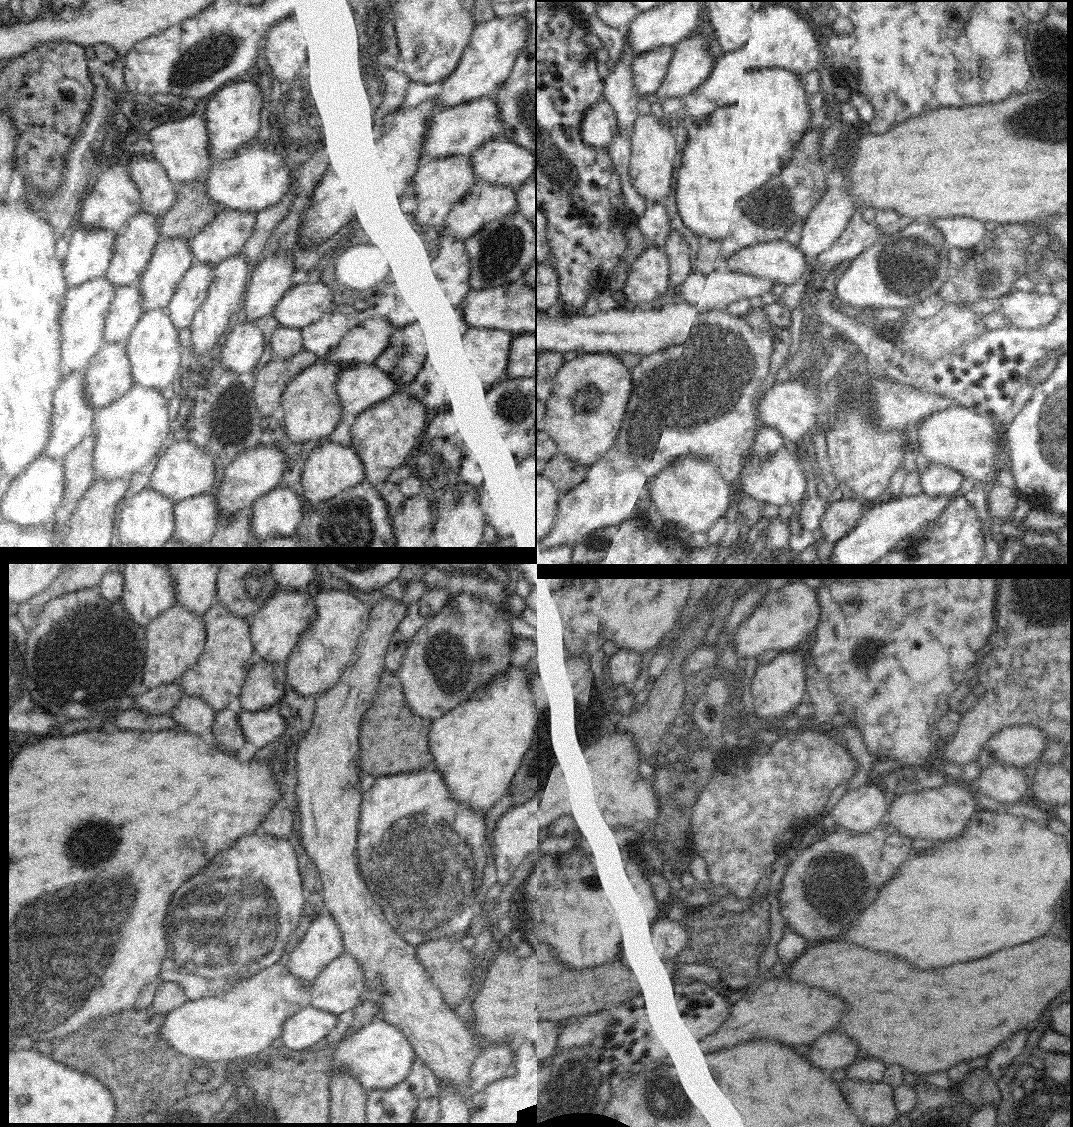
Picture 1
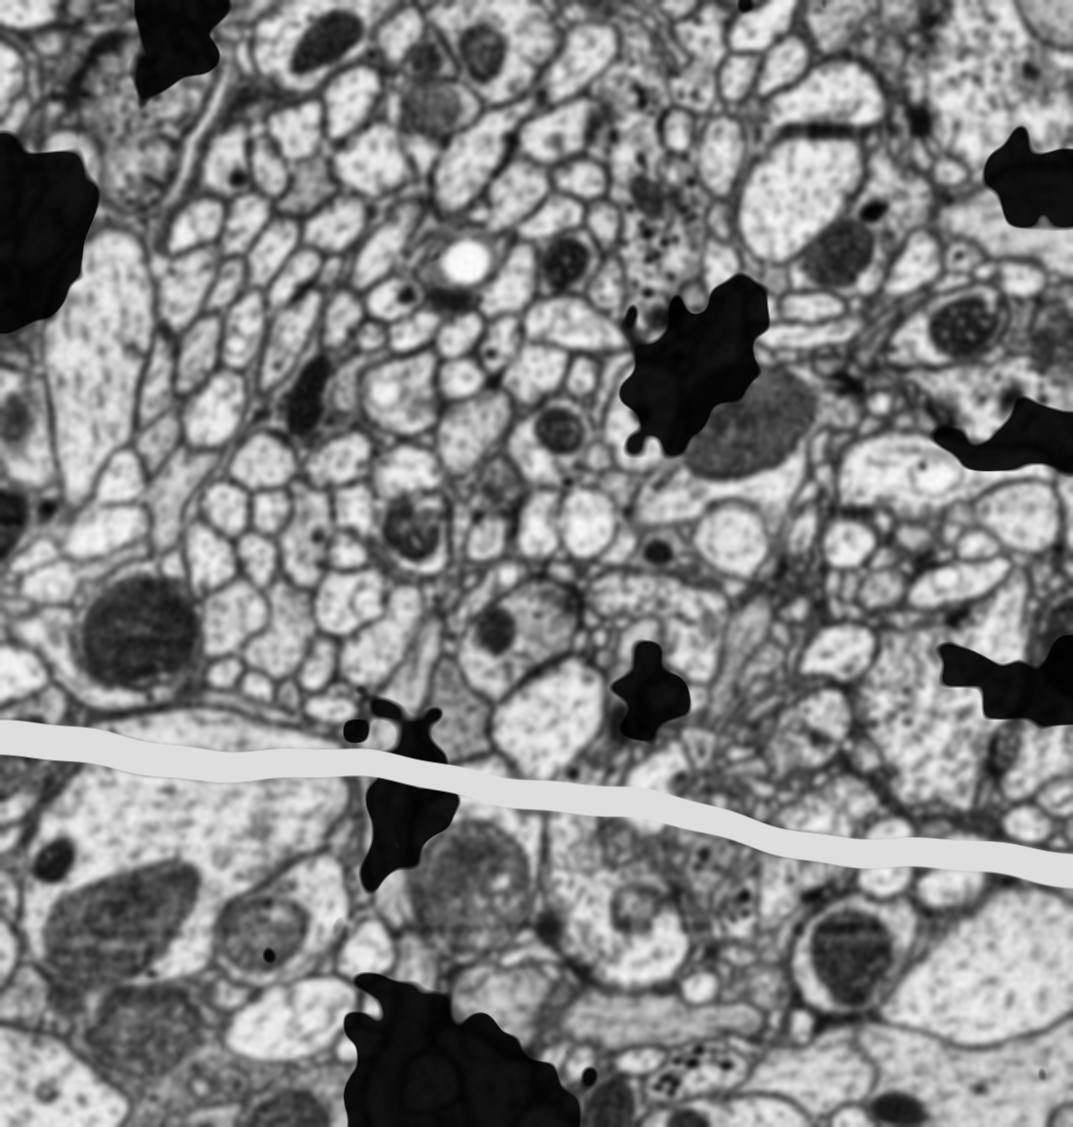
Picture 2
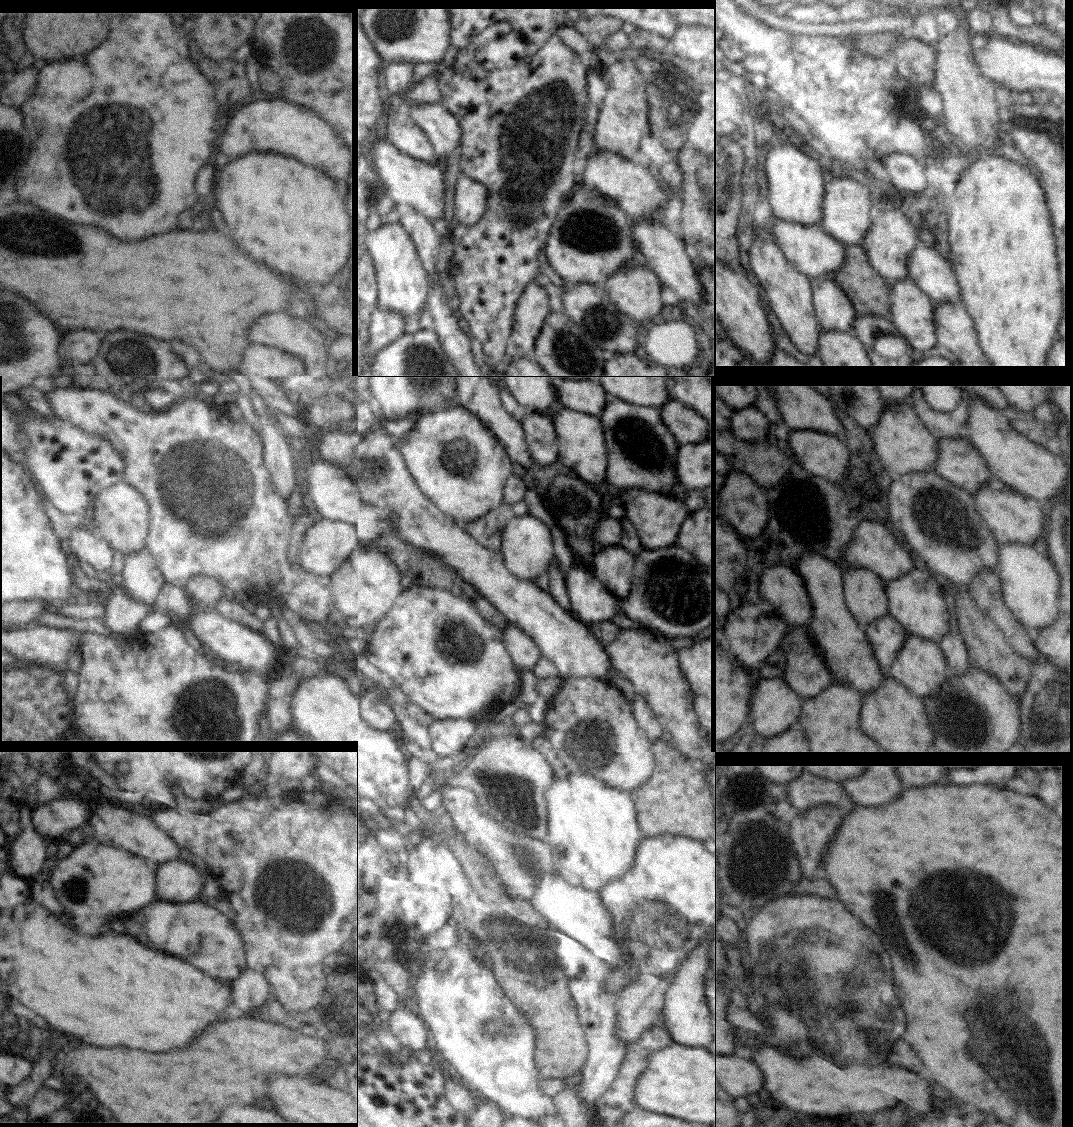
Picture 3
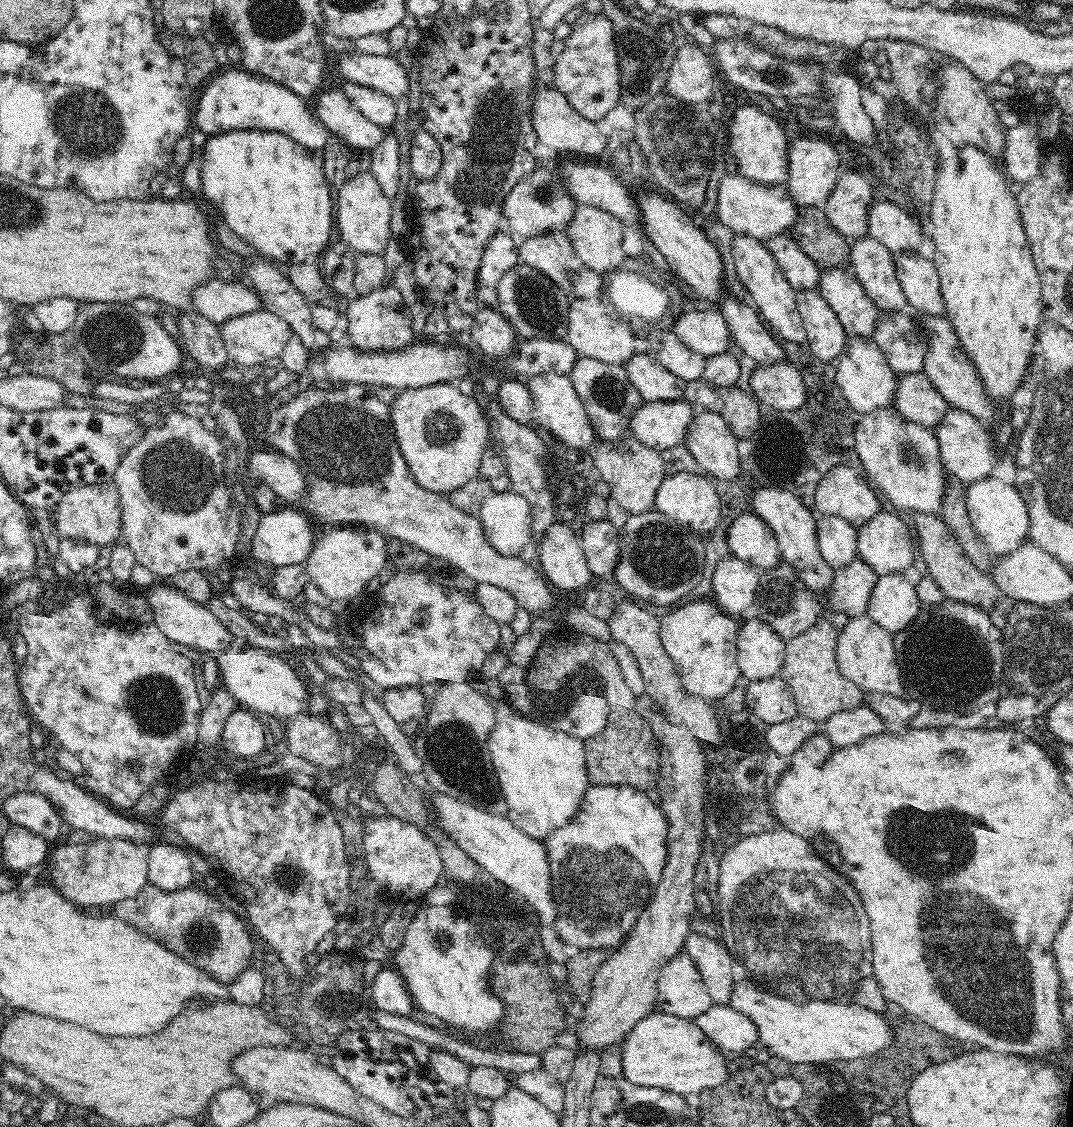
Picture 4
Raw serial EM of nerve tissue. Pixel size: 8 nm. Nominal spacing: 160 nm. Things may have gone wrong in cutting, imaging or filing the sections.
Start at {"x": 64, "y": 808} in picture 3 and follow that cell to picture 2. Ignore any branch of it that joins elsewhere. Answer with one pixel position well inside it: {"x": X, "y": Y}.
{"x": 1063, "y": 797}

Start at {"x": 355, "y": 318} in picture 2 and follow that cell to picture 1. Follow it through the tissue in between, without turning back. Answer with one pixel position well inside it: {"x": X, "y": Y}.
{"x": 245, "y": 344}

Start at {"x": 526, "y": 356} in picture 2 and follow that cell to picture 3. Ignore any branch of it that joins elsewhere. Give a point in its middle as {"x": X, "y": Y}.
{"x": 580, "y": 447}

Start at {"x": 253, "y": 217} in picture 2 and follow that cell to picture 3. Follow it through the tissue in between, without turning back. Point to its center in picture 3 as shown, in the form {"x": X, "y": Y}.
{"x": 912, "y": 312}

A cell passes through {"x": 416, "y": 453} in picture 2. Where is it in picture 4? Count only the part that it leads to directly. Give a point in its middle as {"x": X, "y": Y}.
{"x": 692, "y": 500}

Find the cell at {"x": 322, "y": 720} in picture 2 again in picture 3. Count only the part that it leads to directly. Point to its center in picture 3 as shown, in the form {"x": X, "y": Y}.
{"x": 808, "y": 790}

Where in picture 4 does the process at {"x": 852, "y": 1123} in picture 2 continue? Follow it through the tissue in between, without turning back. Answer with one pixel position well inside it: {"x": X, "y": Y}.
{"x": 230, "y": 1109}

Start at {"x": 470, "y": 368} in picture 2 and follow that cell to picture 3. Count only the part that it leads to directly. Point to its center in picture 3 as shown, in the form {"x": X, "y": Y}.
{"x": 701, "y": 464}

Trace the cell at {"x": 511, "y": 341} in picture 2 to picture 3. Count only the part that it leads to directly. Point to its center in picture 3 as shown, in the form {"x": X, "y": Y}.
{"x": 641, "y": 454}

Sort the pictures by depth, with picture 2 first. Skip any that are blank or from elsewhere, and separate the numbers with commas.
2, 1, 4, 3

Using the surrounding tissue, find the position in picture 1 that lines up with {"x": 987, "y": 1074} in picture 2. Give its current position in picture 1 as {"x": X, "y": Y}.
{"x": 981, "y": 980}

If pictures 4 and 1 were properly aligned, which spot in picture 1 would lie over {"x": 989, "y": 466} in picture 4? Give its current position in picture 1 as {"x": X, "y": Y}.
{"x": 29, "y": 458}

